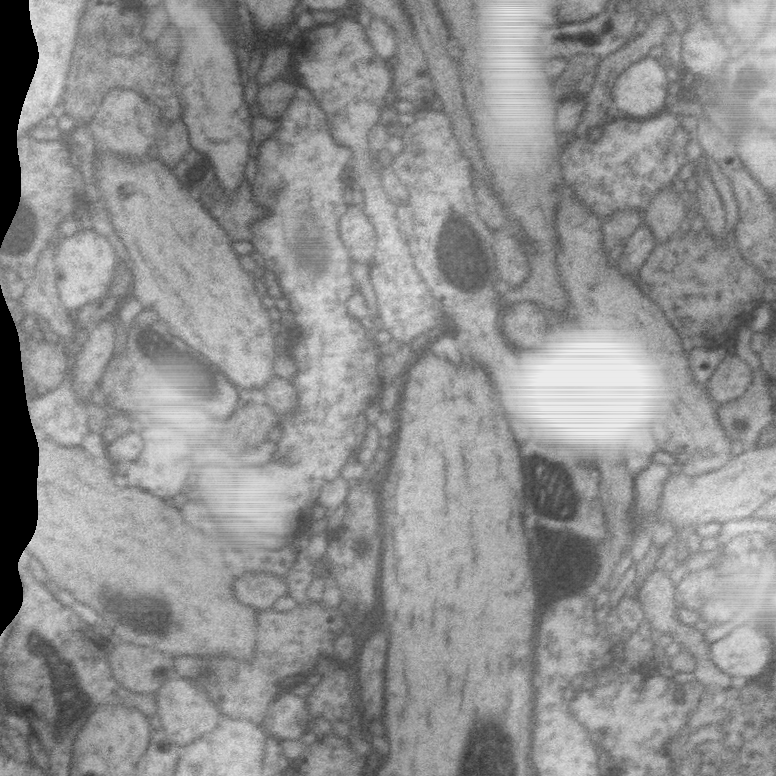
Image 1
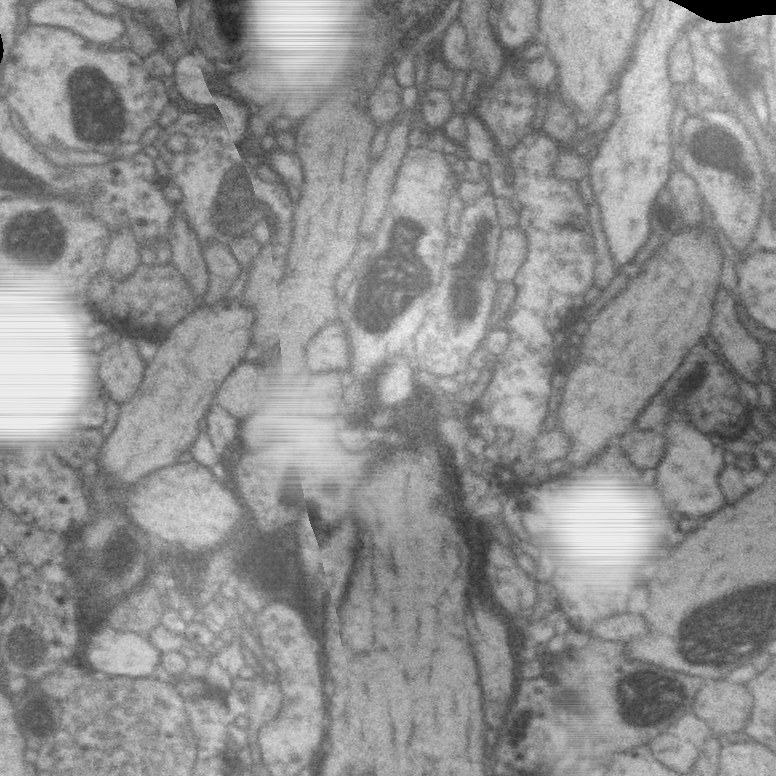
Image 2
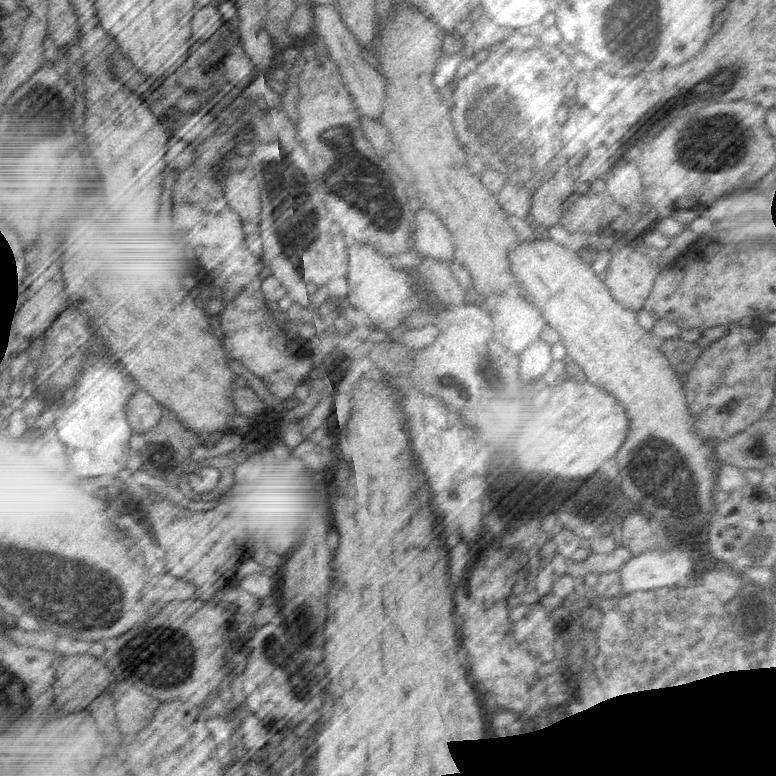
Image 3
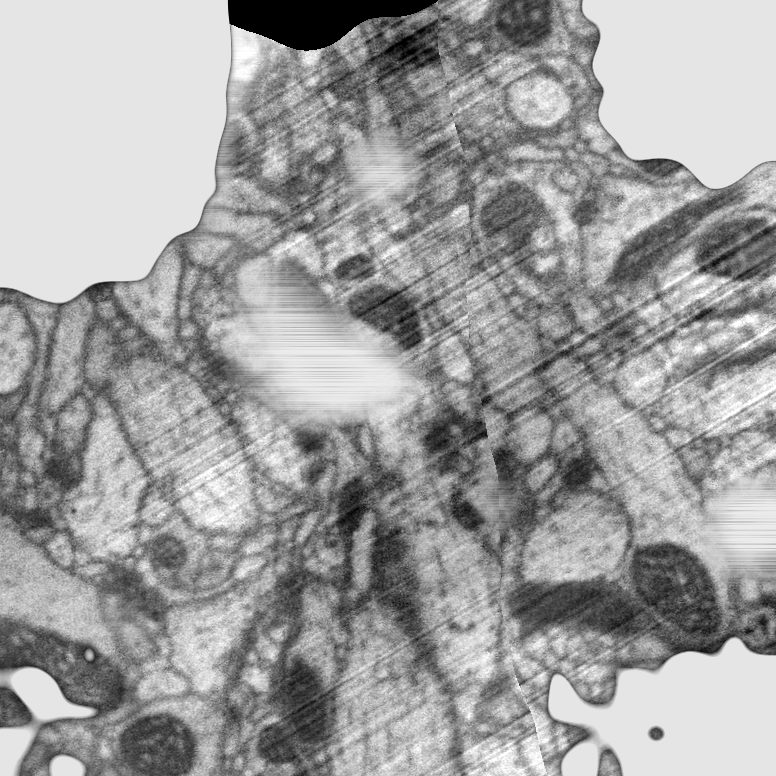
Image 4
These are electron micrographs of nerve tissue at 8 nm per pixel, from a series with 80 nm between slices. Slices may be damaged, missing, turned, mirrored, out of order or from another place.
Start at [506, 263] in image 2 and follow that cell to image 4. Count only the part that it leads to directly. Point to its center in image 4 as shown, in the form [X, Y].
[252, 273]

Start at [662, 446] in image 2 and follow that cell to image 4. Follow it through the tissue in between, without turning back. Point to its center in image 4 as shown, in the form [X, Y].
[156, 509]

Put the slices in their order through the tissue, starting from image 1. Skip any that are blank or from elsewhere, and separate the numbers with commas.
1, 2, 3, 4

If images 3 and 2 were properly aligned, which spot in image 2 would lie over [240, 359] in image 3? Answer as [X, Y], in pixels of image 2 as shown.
[537, 411]

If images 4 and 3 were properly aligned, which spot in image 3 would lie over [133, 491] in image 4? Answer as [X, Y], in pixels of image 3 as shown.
[124, 404]

